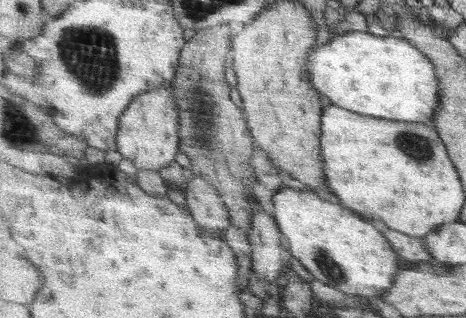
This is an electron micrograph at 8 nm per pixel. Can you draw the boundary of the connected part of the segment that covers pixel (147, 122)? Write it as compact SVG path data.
M171 83L163 88L147 91L135 97L134 103L122 115L122 128L118 135L119 152L135 163L138 171L169 168L175 163L182 148L182 117Z

